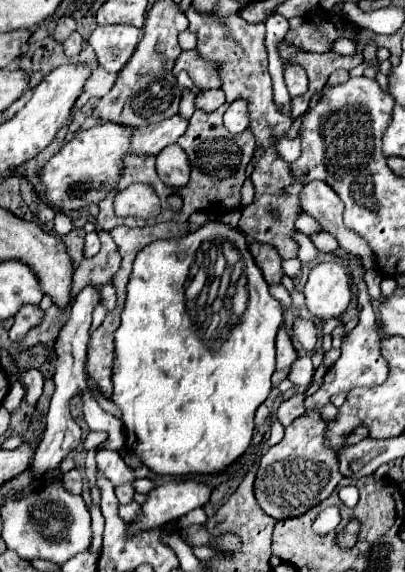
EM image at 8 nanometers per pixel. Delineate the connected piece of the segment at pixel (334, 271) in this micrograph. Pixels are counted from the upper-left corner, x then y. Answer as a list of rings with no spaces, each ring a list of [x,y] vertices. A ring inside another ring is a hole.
[[[340,262],[316,264],[308,274],[304,296],[312,316],[342,316],[352,300],[348,270]]]

